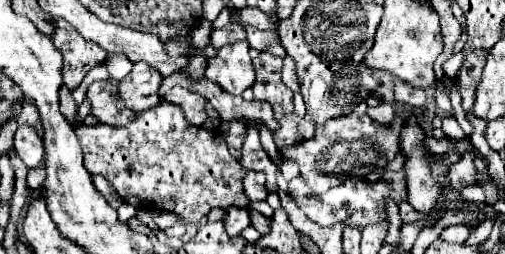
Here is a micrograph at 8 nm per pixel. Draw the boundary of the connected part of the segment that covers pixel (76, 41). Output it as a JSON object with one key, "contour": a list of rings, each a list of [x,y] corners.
{"contour":[[[55,21],[55,33],[51,41],[63,53],[63,81],[69,91],[75,91],[85,75],[99,63],[103,63],[103,51],[93,41],[85,41],[77,29],[73,29],[67,21]]]}

